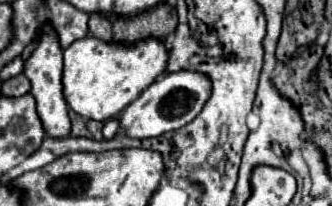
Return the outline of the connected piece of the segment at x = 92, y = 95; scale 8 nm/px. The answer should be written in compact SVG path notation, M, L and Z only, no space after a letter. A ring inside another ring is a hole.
M95 37L77 39L63 51L63 95L67 105L85 119L107 121L121 113L165 71L169 53L159 39L139 41L135 47L105 43Z

